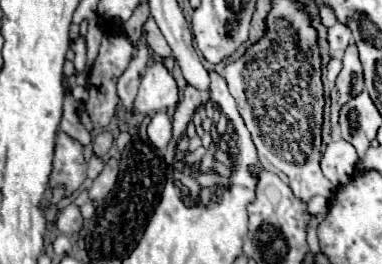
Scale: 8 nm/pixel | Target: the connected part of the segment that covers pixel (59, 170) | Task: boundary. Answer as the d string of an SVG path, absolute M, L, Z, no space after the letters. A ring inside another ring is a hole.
M57 134L57 146L55 146L55 158L53 158L53 174L51 174L51 188L63 184L67 188L67 194L75 192L83 180L85 180L85 156L83 146L69 138L67 134Z

